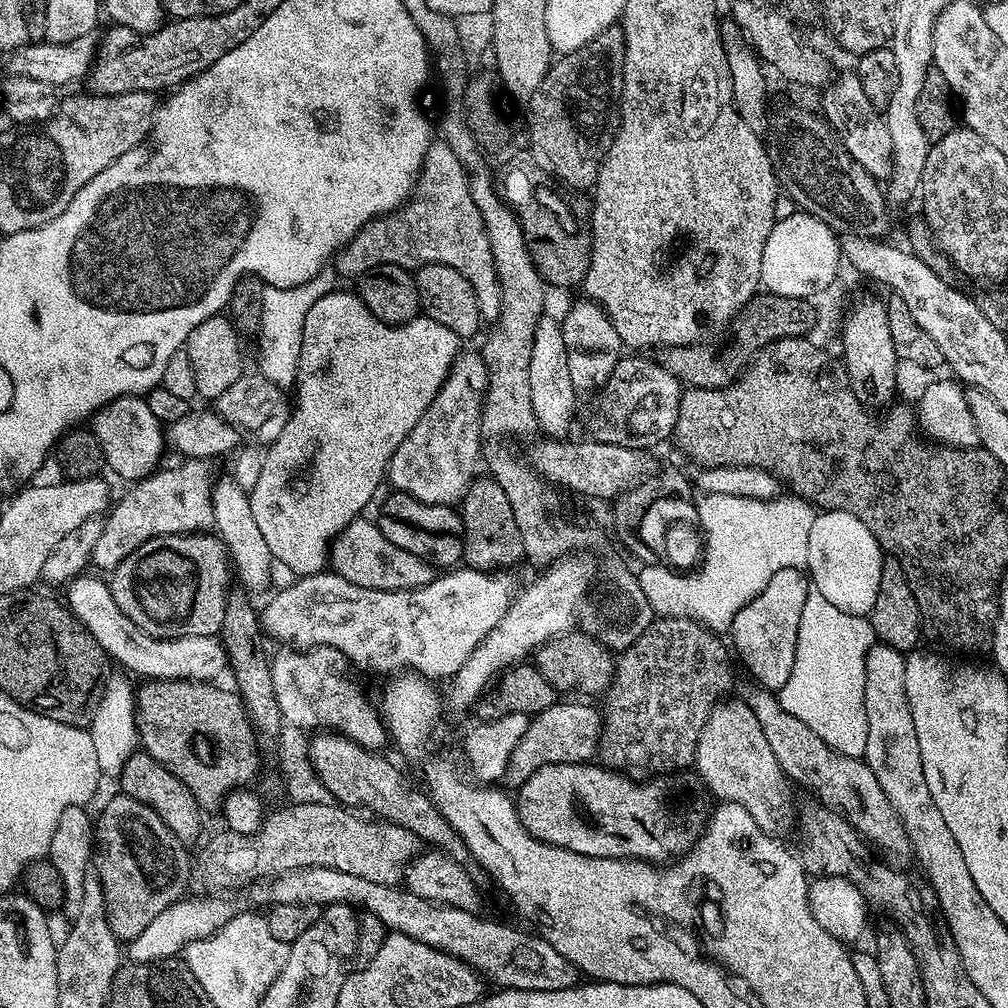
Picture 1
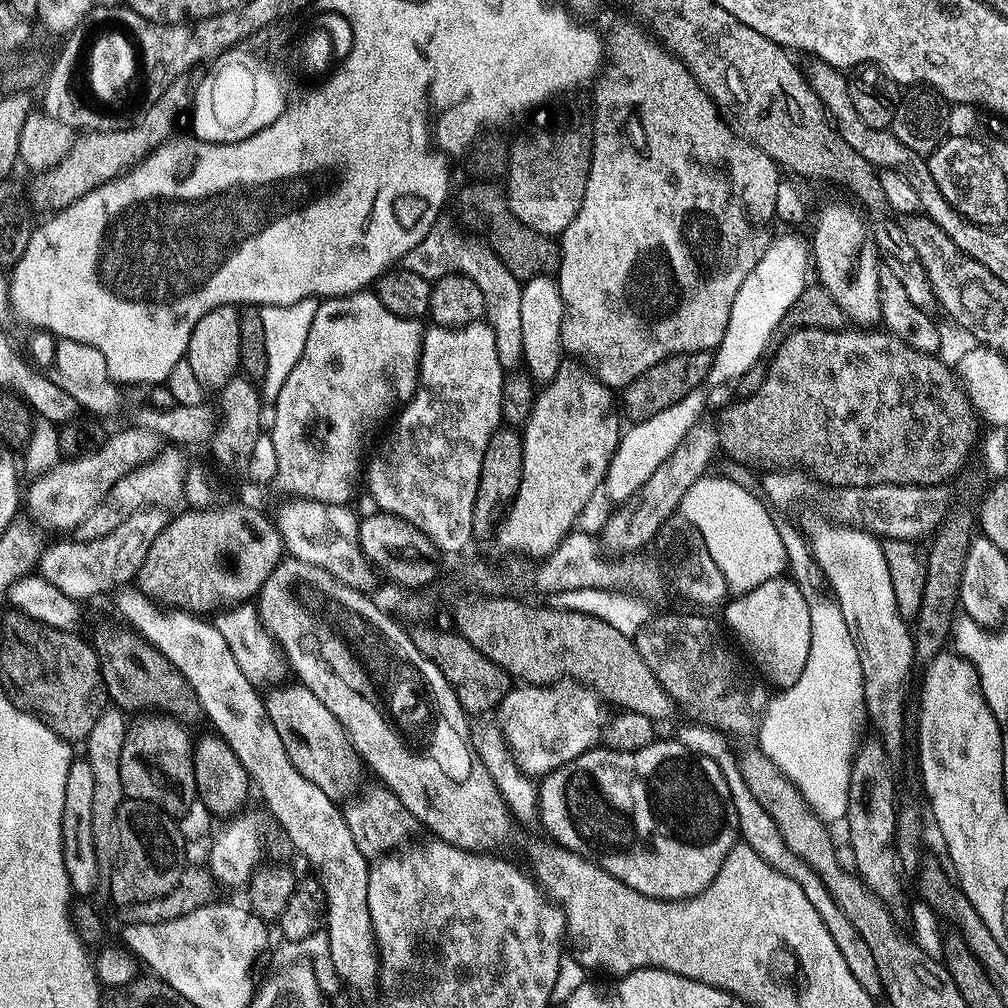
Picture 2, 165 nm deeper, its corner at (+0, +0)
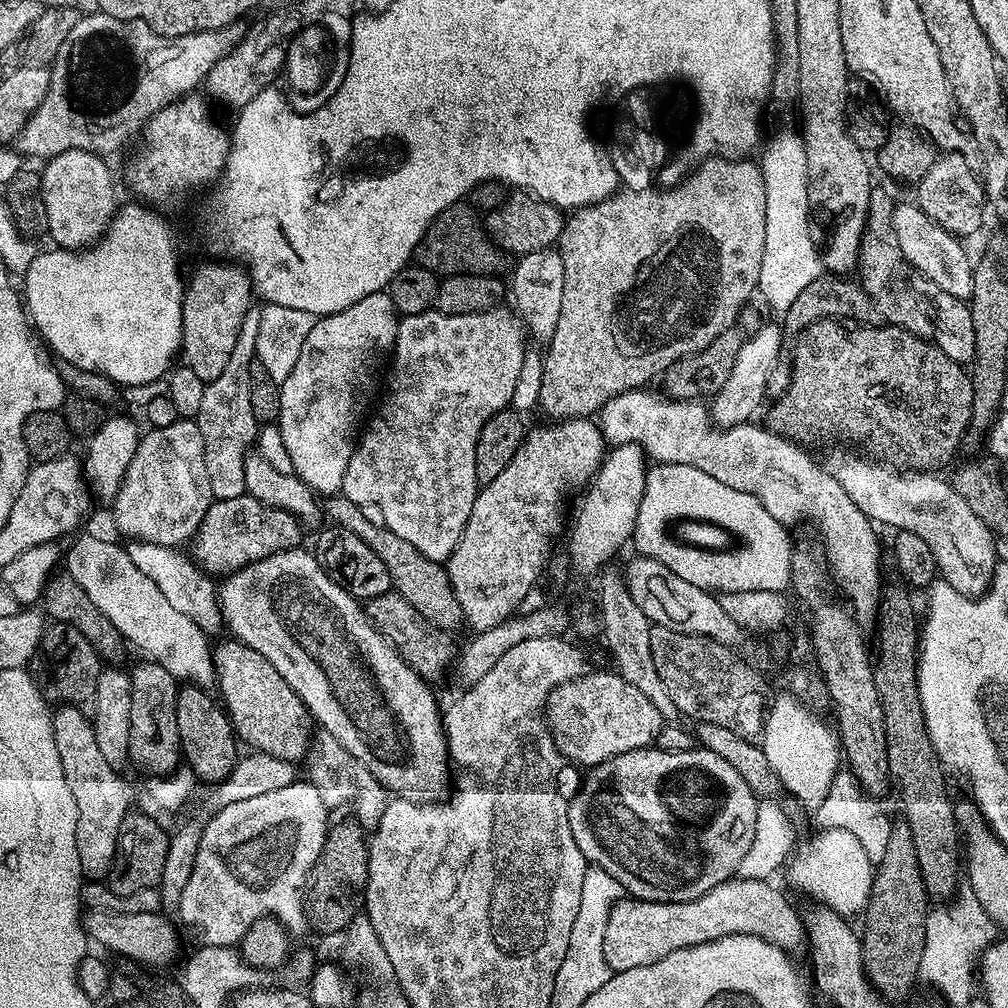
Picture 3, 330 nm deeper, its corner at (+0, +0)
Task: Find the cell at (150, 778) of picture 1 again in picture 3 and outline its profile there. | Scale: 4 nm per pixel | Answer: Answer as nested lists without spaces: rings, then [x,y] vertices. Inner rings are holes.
[[[143,662],[136,669],[131,669],[132,693],[130,694],[130,746],[128,759],[133,765],[137,764],[147,775],[152,778],[163,778],[177,771],[176,767],[182,764],[181,746],[175,717],[175,698],[178,689],[177,680],[172,677],[170,670],[161,664]]]

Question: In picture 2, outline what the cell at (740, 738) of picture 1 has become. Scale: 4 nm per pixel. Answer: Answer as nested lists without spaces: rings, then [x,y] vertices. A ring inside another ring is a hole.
[[[692,722],[689,725],[689,728],[684,728],[678,733],[680,744],[689,748],[691,752],[696,752],[700,756],[718,762],[718,766],[726,778],[726,786],[730,786],[734,810],[738,814],[739,839],[750,845],[770,866],[774,866],[776,870],[786,874],[786,878],[790,878],[794,882],[798,882],[798,886],[802,886],[802,894],[806,894],[810,906],[814,906],[814,910],[818,910],[818,918],[822,918],[822,922],[826,922],[826,930],[830,930],[830,938],[834,938],[834,946],[838,946],[838,951],[841,952],[846,966],[850,966],[850,974],[854,974],[854,978],[858,978],[858,982],[867,992],[879,993],[881,986],[877,965],[874,963],[873,954],[871,954],[869,947],[866,946],[865,939],[854,928],[853,923],[846,918],[846,914],[842,912],[842,908],[838,906],[838,902],[834,900],[833,895],[826,888],[826,882],[823,881],[821,876],[798,854],[791,852],[783,840],[775,819],[747,788],[747,782],[744,781],[741,772],[741,761],[736,760],[731,746],[728,745],[730,743],[729,737],[725,733],[719,732],[718,729],[708,728],[704,724]]]

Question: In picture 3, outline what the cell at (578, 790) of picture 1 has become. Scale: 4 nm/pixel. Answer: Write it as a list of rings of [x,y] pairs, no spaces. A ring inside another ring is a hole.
[[[655,746],[630,750],[626,754],[618,754],[601,764],[591,765],[583,777],[576,797],[568,807],[570,818],[570,834],[574,834],[574,842],[578,842],[578,850],[582,850],[584,859],[594,868],[606,870],[610,878],[614,878],[624,888],[629,897],[650,902],[666,902],[667,904],[681,904],[702,898],[714,886],[725,884],[737,875],[742,858],[749,853],[750,844],[754,840],[755,823],[758,817],[758,797],[749,785],[743,781],[742,775],[734,770],[725,759],[712,753],[703,746],[693,746],[685,752],[667,752]]]

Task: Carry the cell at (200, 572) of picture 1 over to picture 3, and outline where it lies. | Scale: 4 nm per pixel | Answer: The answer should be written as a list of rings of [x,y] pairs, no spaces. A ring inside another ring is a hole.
[[[250,495],[225,500],[213,499],[194,537],[194,559],[205,573],[235,574],[248,564],[270,558],[289,548],[301,547],[302,524],[286,510],[274,509]]]

